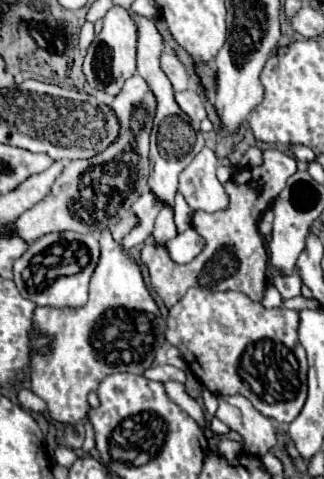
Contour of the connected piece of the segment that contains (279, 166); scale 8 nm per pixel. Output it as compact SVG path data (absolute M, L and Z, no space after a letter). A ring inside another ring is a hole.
M272 148L264 150L264 164L260 168L236 174L236 176L250 176L248 184L240 186L236 178L230 178L230 190L228 190L230 208L214 214L196 212L192 216L192 226L204 236L206 248L190 264L180 266L172 262L162 244L146 244L142 248L142 262L148 266L152 290L166 304L168 310L186 294L188 288L204 288L206 292L240 290L254 302L260 302L264 298L268 252L258 232L258 220L260 214L272 206L272 200L286 186L286 178L290 178L294 172L296 172L296 160L290 154ZM254 174L260 174L260 178L254 180Z

